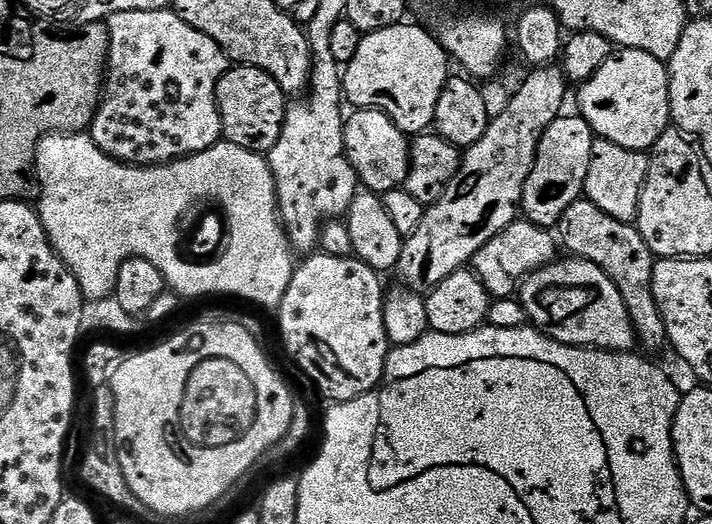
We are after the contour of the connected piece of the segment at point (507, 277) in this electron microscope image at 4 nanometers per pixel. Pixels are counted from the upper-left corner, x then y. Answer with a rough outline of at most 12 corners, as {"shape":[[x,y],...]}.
{"shape":[[517,218],[470,268],[489,297],[517,295],[557,259],[557,237]]}

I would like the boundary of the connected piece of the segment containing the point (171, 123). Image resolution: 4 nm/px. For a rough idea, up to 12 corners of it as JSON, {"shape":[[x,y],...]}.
{"shape":[[171,10],[106,20],[92,141],[151,166],[221,143],[230,61]]}

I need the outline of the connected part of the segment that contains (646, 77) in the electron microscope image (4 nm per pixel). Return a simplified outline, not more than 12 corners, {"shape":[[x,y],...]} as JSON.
{"shape":[[622,48],[579,85],[599,139],[648,152],[669,131],[667,63]]}

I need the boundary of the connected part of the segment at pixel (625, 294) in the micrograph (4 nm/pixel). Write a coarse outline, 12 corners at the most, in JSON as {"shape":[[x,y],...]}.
{"shape":[[586,198],[558,236],[618,286],[636,339],[665,347],[652,289],[657,257],[635,223]]}

